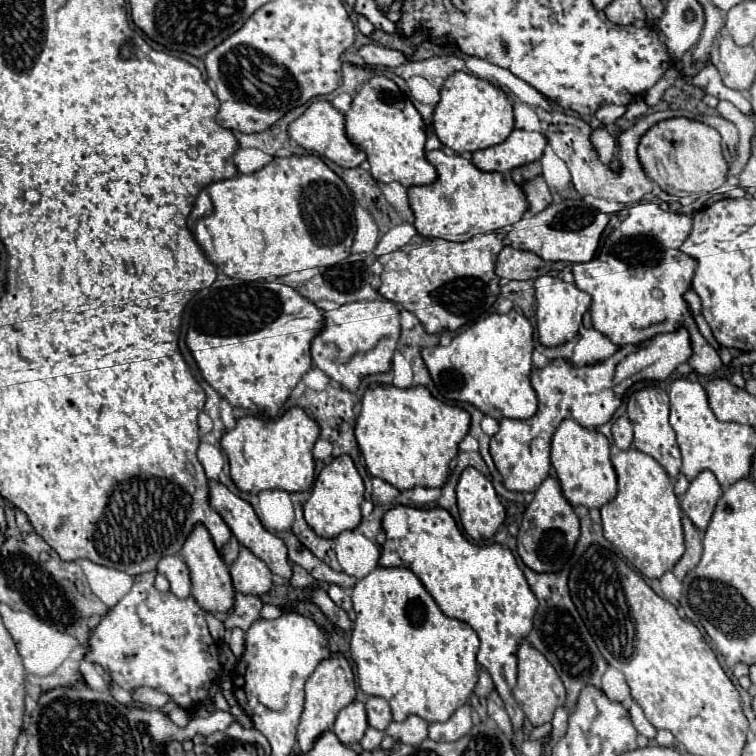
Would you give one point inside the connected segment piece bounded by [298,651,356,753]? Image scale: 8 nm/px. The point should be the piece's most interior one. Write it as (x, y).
(331, 687)

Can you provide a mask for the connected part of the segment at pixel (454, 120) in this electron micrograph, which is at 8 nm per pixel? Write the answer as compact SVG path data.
M470 73L450 75L440 89L440 103L434 109L434 131L444 147L454 153L478 151L502 143L514 131L514 115L508 95L486 79Z

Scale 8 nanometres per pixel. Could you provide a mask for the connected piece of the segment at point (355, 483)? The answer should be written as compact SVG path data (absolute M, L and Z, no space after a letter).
M340 455L320 471L320 475L312 487L312 493L304 505L304 519L320 537L332 539L332 537L340 535L342 531L358 527L362 499L364 499L364 481L362 481L352 457Z

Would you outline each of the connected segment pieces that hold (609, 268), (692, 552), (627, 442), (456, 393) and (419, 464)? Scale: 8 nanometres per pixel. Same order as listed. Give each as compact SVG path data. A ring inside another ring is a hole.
M656 203L632 205L628 209L628 217L604 241L598 255L588 263L574 265L572 273L578 289L586 291L592 297L592 325L608 339L612 339L612 343L622 347L684 327L690 333L692 345L692 357L688 359L688 365L698 375L708 377L722 369L722 361L716 349L698 331L690 305L684 299L684 293L688 291L696 269L696 261L680 251L680 245L686 241L690 229L692 217L684 213L678 215L664 211ZM654 289L662 291L660 299L652 295ZM652 325L658 325L658 329L642 331Z
M682 515L682 525L684 525L684 539L686 539L686 553L682 555L682 559L672 569L672 573L676 575L678 581L682 581L684 575L688 571L692 571L696 567L696 563L700 563L702 539L704 539L704 533L698 531L686 515Z
M620 417L614 421L612 425L612 435L614 435L614 443L618 445L618 449L630 449L632 445L632 423L626 417Z
M508 311L504 315L492 313L486 319L466 326L454 334L450 345L426 347L422 351L422 359L436 383L436 389L450 401L464 401L478 407L482 413L492 415L496 419L510 417L510 419L530 419L538 411L538 397L530 383L532 371L532 335L534 329L530 321L520 311Z
M370 385L356 419L356 441L372 477L380 477L398 491L414 487L442 487L448 481L450 461L470 429L470 415L462 407L442 403L426 387L398 389Z

